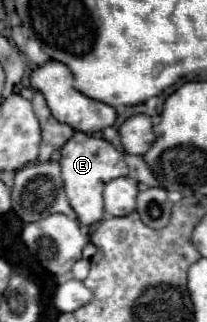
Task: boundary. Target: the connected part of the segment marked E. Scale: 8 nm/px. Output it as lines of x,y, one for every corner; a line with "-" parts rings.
76,132
62,146
60,166
62,166
64,190
66,190
66,196
70,200
70,206
74,208
74,212
78,216
78,222
84,224
84,226
92,226
92,224
100,222
102,216
104,216
104,206
102,206
102,190
104,190
104,184
110,182
110,180
114,180
114,178
128,176
128,166
124,162
124,154
118,152
104,138

